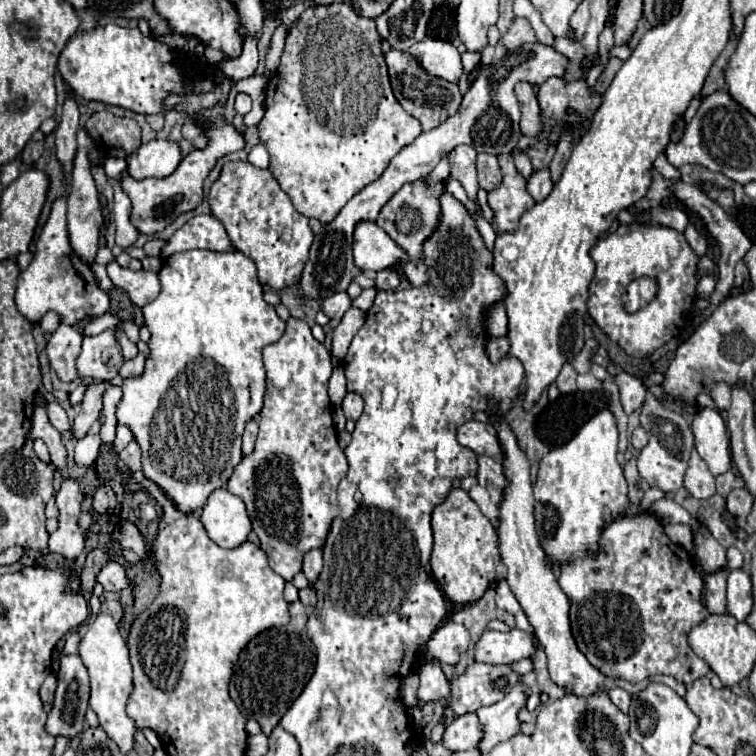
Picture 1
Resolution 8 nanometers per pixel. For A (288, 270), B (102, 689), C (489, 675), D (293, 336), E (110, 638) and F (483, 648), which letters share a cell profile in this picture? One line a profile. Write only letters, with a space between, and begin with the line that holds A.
A
B E
C
D
F

